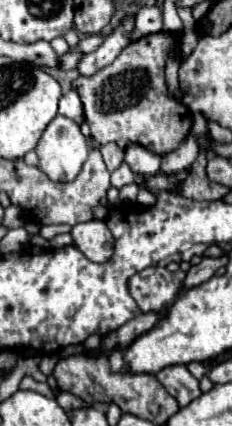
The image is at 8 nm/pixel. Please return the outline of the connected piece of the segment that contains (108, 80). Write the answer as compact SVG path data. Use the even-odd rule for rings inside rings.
M166 33L146 35L132 41L112 65L90 77L80 75L80 79L72 83L74 91L80 95L90 137L96 143L106 145L114 141L122 149L132 143L140 143L148 151L164 155L174 151L186 139L192 127L192 115L188 107L166 95L164 61L172 43L174 37Z

